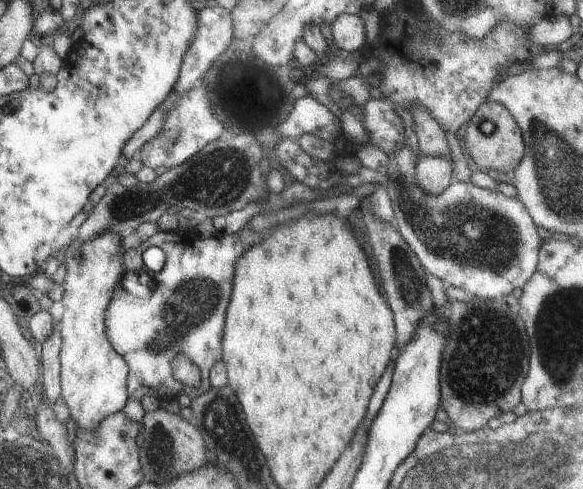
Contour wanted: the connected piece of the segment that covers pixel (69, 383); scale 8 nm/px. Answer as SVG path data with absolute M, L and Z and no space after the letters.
M109 229L81 241L75 238L65 249L65 270L62 281L63 313L60 319L60 398L67 405L77 428L95 429L109 414L124 406L128 393L125 360L109 345L104 324L104 311L114 287L125 273L121 265L124 249L120 235Z

